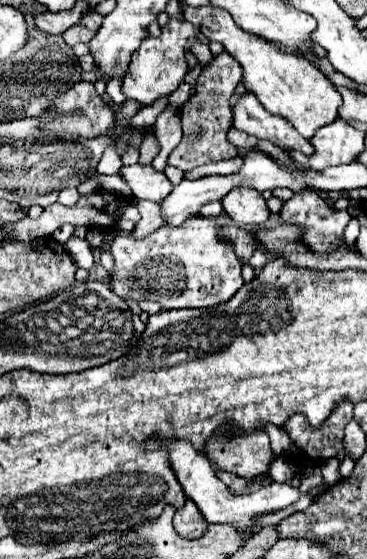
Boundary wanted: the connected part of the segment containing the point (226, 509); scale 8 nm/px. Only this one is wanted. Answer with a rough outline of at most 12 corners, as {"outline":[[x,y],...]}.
{"outline":[[147,438],[165,448],[183,492],[209,524],[255,528],[261,512],[287,508],[299,490],[269,482],[231,492],[191,442]]}

